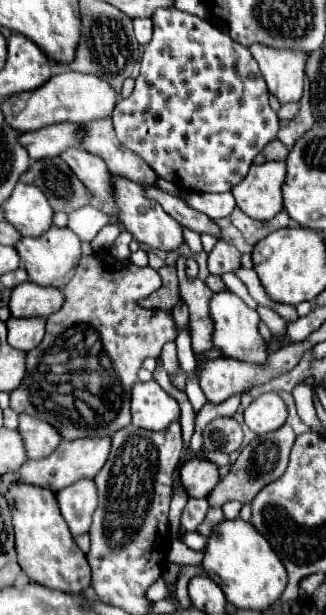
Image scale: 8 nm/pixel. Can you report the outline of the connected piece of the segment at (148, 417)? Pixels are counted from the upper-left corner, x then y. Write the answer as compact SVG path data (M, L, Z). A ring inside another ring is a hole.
M155 380L137 382L131 398L133 424L145 430L165 430L181 418L179 404Z

